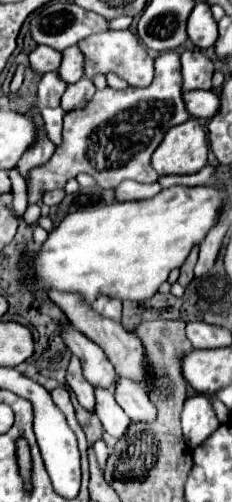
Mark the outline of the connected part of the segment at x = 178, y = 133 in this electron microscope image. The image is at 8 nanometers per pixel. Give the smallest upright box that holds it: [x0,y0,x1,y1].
[152,118,208,176]

